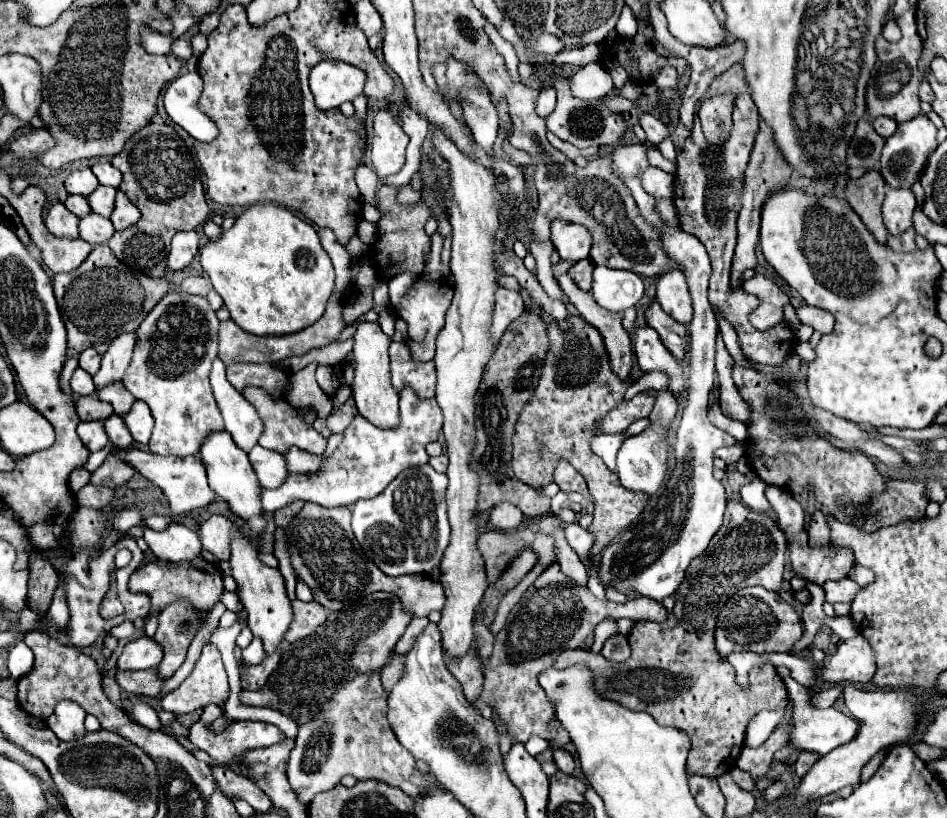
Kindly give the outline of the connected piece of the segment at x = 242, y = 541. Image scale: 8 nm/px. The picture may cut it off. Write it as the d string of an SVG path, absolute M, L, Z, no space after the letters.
M236 529L232 535L232 557L230 557L230 569L232 577L236 579L240 593L242 593L242 603L248 611L248 627L252 629L254 637L262 639L266 655L272 655L280 651L280 645L284 643L284 633L288 631L292 623L292 605L284 589L284 579L278 569L266 567L258 559L258 549Z

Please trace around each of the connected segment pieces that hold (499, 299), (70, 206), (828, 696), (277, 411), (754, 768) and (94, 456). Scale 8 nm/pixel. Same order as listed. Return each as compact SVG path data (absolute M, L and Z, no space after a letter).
M498 287L496 291L496 307L494 307L494 323L492 323L492 335L494 339L500 339L502 333L506 331L506 327L522 315L524 311L524 301L522 295L506 289L506 287Z
M70 195L66 201L64 201L64 207L76 215L78 219L82 219L84 215L90 213L90 207L88 207L88 199L82 197L82 195Z
M836 685L836 687L830 687L830 689L820 689L812 695L812 705L818 707L818 709L832 707L842 693L844 693L844 685Z
M246 387L242 391L242 395L256 407L258 415L264 421L264 433L260 437L260 445L262 447L266 447L270 451L276 451L276 453L286 453L290 447L306 449L308 453L314 453L314 455L322 455L324 453L324 449L326 449L324 437L310 423L306 423L302 419L302 415L294 407L290 407L290 403L284 403L282 399L274 399L272 395L268 395L264 389L258 387Z
M778 725L776 731L764 741L764 745L752 749L752 747L742 747L740 757L736 761L736 767L740 767L742 771L748 771L754 779L762 779L768 775L770 771L770 763L772 763L772 755L784 747L784 731L788 725Z
M108 447L106 449L102 449L102 451L96 451L96 453L90 453L90 457L88 457L88 461L84 463L84 469L86 471L96 471L98 467L100 467L100 463L104 461L104 457L108 455Z

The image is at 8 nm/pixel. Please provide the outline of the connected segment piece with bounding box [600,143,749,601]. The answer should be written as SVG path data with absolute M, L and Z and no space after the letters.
M632 143L632 145L620 145L612 151L612 165L614 171L624 179L626 187L632 191L640 213L648 223L658 227L662 231L662 247L668 251L672 259L676 259L684 269L684 275L690 285L690 295L694 301L694 319L688 325L690 333L690 351L688 351L688 391L684 401L684 413L680 427L676 431L676 443L674 443L674 455L678 459L678 467L674 469L674 475L668 479L664 495L660 497L658 505L652 507L652 511L646 511L642 519L638 521L638 533L636 529L626 529L620 533L604 551L600 557L600 577L604 585L614 585L618 591L626 593L628 589L636 589L640 595L660 601L676 591L676 587L682 583L686 569L690 561L696 555L702 555L714 537L714 533L720 529L722 515L726 509L726 493L724 485L712 477L712 461L714 451L718 447L740 445L744 453L749 448L748 442L738 443L728 433L716 429L708 417L708 395L714 387L716 371L714 371L714 339L718 333L718 321L712 311L712 305L708 301L708 279L710 279L710 259L706 255L704 245L694 237L680 229L672 229L660 221L656 215L656 199L650 199L646 191L640 185L642 173L650 167L648 163L648 147L644 143Z

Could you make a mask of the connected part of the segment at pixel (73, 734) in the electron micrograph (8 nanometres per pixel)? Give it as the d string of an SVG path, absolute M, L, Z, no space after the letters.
M60 701L54 709L54 713L46 719L46 727L54 731L54 735L62 741L74 741L86 735L84 729L84 709L78 707L78 703Z

